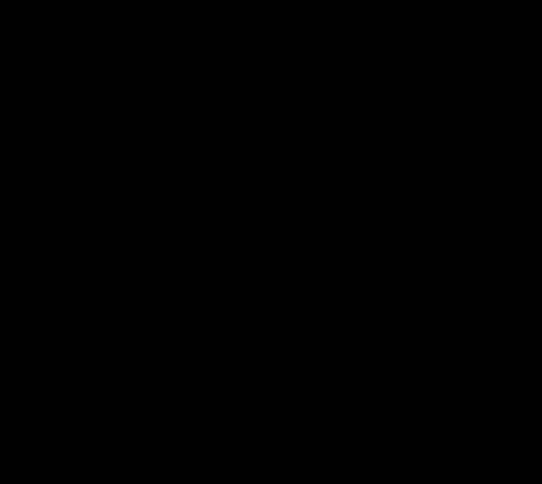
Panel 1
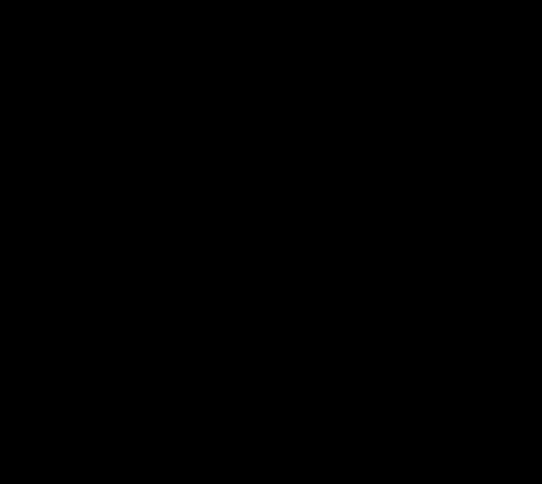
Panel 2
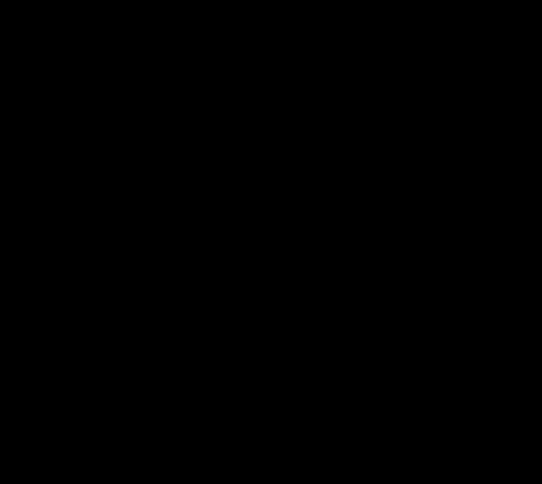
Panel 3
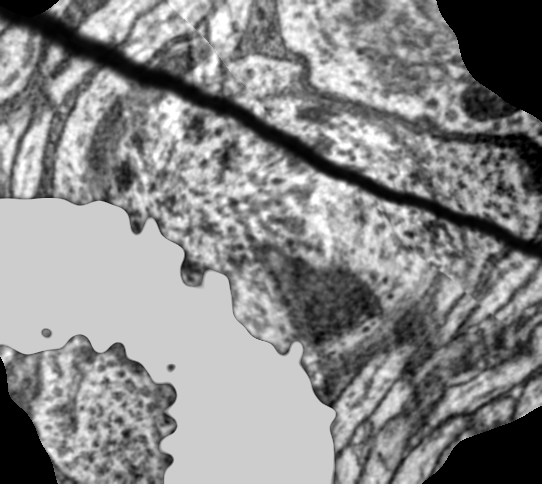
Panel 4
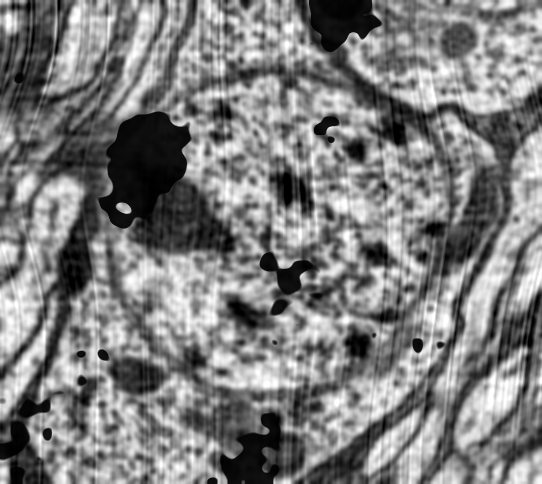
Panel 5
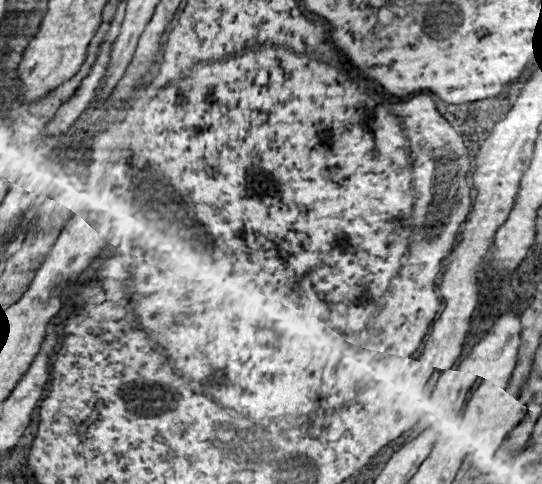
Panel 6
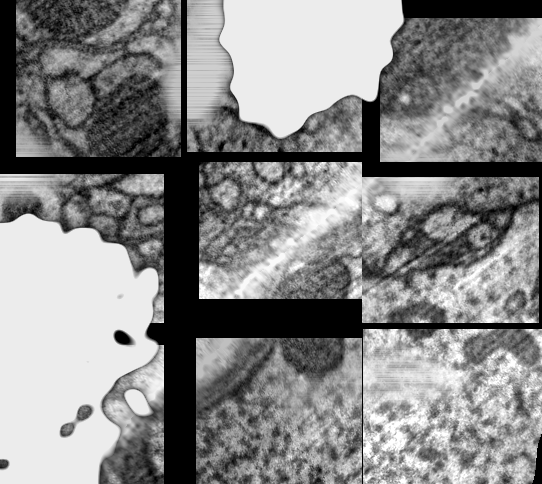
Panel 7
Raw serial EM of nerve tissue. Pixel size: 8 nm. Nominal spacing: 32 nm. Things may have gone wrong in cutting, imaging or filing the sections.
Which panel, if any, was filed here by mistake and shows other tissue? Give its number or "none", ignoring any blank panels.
7

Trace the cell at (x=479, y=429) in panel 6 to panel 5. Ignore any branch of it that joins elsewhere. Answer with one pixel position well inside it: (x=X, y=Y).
(x=493, y=400)

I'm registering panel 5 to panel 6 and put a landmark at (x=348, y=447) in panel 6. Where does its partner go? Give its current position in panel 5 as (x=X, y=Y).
(x=336, y=427)

